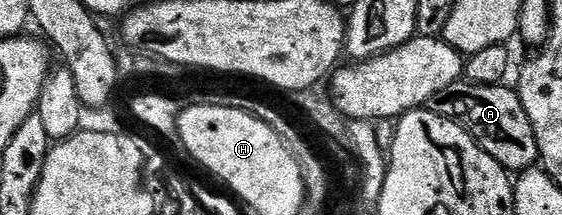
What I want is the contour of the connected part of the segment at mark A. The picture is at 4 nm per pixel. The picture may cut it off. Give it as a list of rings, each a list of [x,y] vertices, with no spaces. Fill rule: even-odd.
[[[458,82],[447,86],[447,90],[439,90],[439,94],[429,100],[427,107],[429,111],[463,126],[476,138],[477,145],[495,158],[495,162],[499,162],[510,173],[520,174],[538,163],[535,130],[516,91],[512,87],[505,87],[504,83]]]

